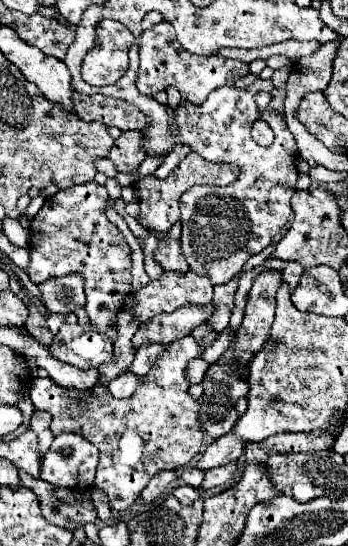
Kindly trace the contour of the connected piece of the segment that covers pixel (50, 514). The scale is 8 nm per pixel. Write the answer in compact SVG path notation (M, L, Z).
M23 470L19 472L21 484L27 486L29 490L35 490L35 496L39 498L39 506L41 506L41 514L53 522L55 526L63 526L65 530L75 530L77 526L83 526L87 522L95 522L97 520L97 512L93 508L93 502L83 500L83 502L63 502L59 498L55 498L55 488L47 482L43 482L41 478L31 478L29 474L25 474Z

